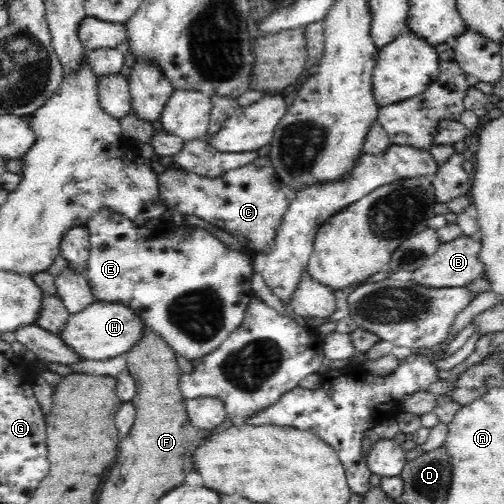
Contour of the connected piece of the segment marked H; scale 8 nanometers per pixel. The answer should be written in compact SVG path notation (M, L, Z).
M94 301L80 312L68 315L60 337L81 358L106 360L126 354L142 338L145 330L141 317L125 304Z

